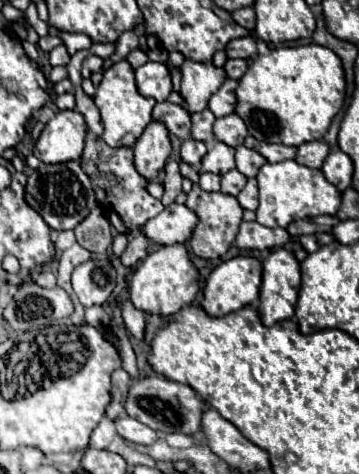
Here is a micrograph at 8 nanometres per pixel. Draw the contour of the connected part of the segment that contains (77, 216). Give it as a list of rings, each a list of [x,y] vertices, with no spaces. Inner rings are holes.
[[[75,160],[63,162],[63,164],[41,164],[37,170],[31,170],[27,176],[27,184],[25,184],[25,202],[53,230],[73,230],[97,206],[91,180],[83,172],[81,164]]]

